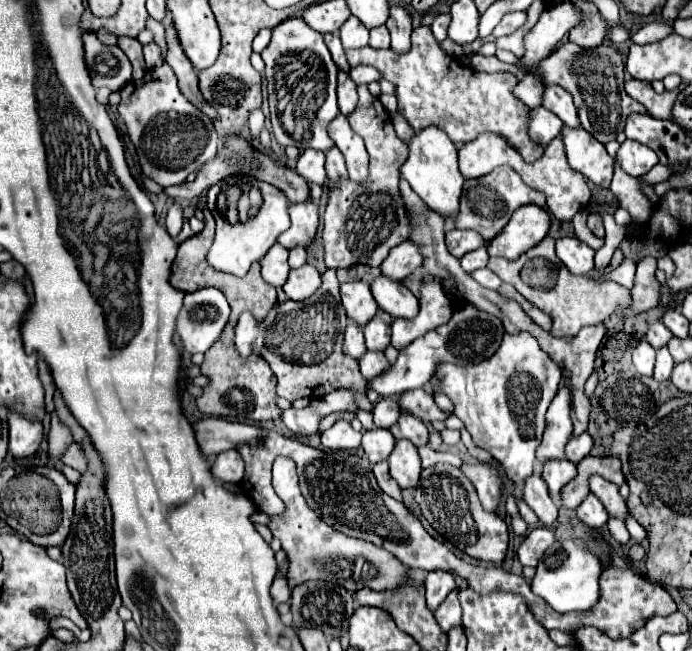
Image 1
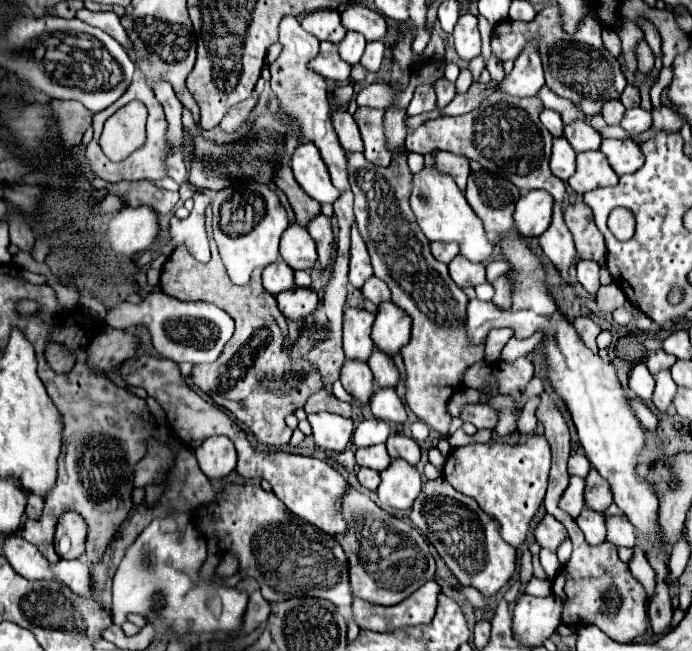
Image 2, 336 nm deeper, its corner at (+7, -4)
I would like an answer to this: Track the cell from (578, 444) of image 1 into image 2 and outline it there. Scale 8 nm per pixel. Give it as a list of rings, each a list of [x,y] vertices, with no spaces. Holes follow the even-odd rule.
[[[573,453],[573,455],[569,457],[569,473],[571,473],[571,475],[577,475],[577,477],[587,477],[589,467],[591,467],[591,463],[589,463],[589,459],[587,459],[585,455]]]

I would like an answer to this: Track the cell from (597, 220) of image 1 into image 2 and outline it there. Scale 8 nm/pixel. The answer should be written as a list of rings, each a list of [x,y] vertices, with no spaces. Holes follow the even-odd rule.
[[[575,203],[563,211],[563,217],[573,235],[581,259],[593,259],[597,263],[603,263],[607,249],[605,249],[603,235],[593,221],[591,209],[585,203]]]

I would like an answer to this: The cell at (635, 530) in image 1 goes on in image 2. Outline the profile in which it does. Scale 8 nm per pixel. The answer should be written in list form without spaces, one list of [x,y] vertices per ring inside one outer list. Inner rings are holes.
[[[635,547],[635,553],[633,553],[633,555],[635,555],[635,557],[629,561],[629,569],[631,569],[631,573],[643,583],[645,591],[647,591],[649,597],[651,597],[653,587],[655,587],[655,571],[653,571],[651,565],[647,563],[645,553],[643,553],[641,547]]]

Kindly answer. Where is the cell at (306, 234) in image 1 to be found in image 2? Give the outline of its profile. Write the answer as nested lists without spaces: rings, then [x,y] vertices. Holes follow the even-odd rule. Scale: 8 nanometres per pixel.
[[[289,225],[281,237],[281,257],[291,269],[311,269],[317,261],[317,245],[301,225]]]

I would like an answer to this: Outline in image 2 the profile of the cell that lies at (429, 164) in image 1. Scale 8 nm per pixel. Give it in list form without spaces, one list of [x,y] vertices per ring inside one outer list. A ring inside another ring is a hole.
[[[423,167],[419,173],[415,173],[411,209],[417,217],[421,231],[429,241],[457,241],[461,247],[461,255],[465,255],[473,263],[481,263],[491,255],[493,245],[485,237],[483,223],[477,219],[477,215],[469,207],[465,195],[459,191],[451,175],[441,173],[437,167]]]

